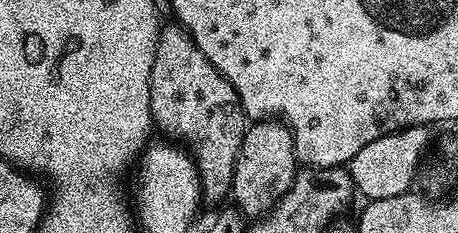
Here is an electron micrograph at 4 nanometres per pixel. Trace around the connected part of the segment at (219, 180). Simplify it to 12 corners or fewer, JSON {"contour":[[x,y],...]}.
{"contour":[[178,24],[159,31],[151,120],[228,197],[249,119]]}

